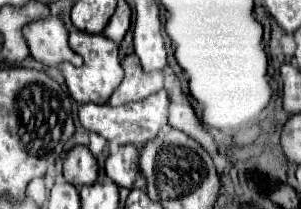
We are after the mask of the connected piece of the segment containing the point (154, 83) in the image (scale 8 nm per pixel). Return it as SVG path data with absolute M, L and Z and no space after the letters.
M127 54L121 60L121 66L125 70L125 78L119 84L119 88L113 92L113 96L109 98L111 106L123 106L127 102L143 100L163 88L163 72L157 70L157 72L145 74L135 54Z

